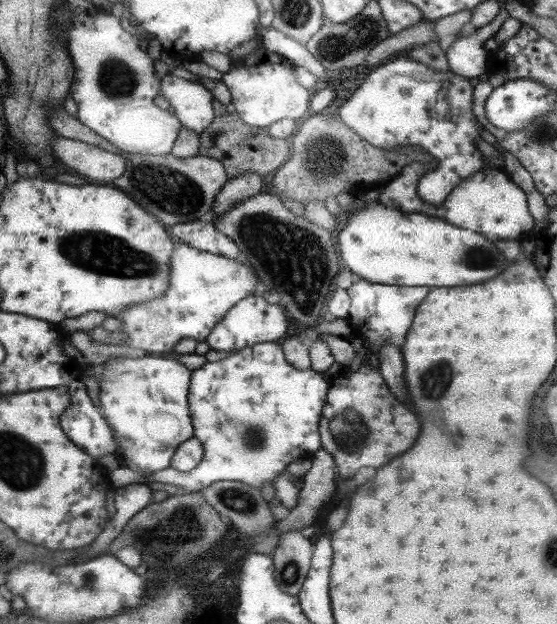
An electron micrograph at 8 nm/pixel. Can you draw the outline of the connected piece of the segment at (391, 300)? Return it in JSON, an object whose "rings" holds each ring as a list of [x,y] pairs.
{"rings":[[[359,278],[347,288],[351,298],[347,317],[351,332],[356,338],[359,336],[364,340],[365,346],[371,353],[376,354],[382,346],[390,344],[400,349],[406,342],[406,330],[410,330],[416,308],[428,296],[430,288],[429,286],[390,286]]]}

